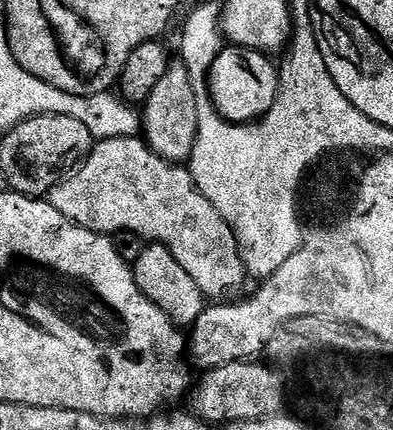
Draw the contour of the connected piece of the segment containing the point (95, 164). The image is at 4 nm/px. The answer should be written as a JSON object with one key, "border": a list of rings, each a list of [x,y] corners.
{"border":[[[140,137],[100,139],[88,158],[49,191],[47,201],[59,212],[63,212],[67,220],[97,234],[114,236],[126,230],[137,233],[146,243],[167,247],[171,256],[183,264],[187,276],[199,284],[206,299],[228,299],[236,295],[233,293],[247,281],[245,265],[227,220],[223,220],[223,216],[215,212],[211,200],[199,192],[184,165],[163,160]]]}

